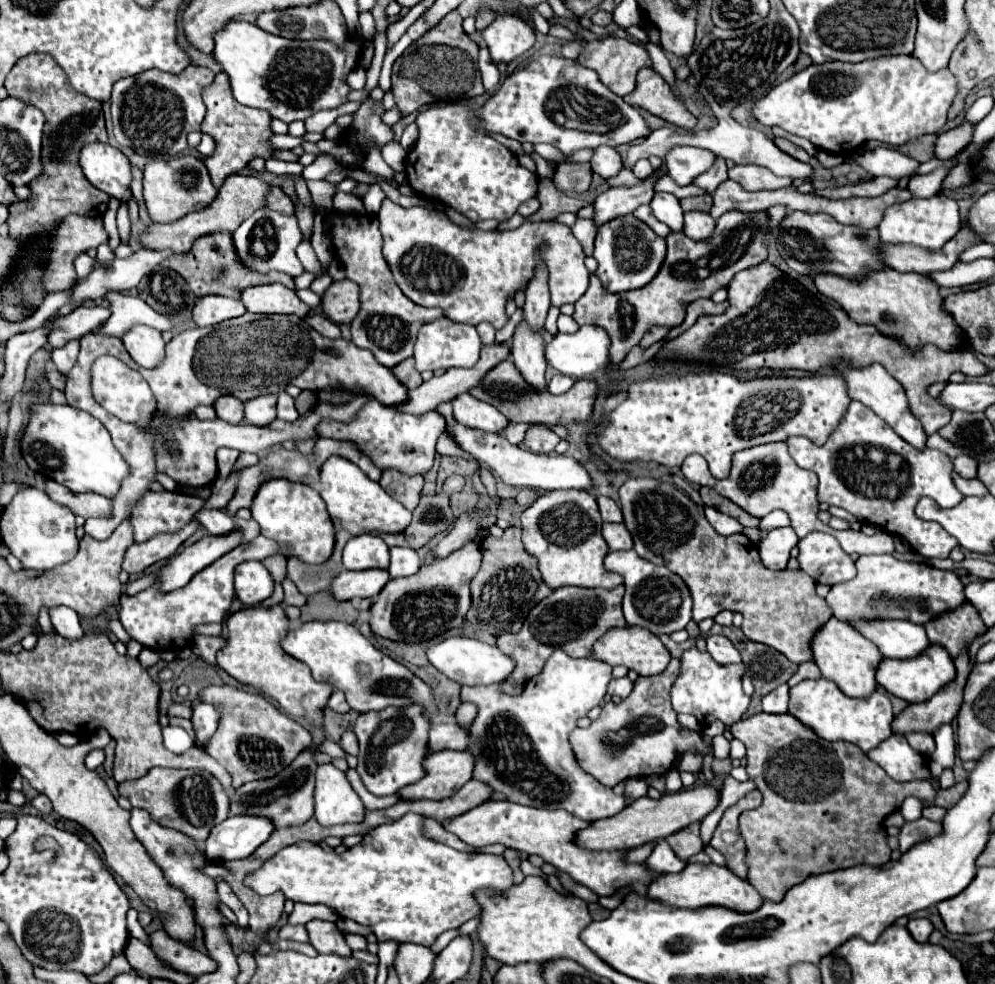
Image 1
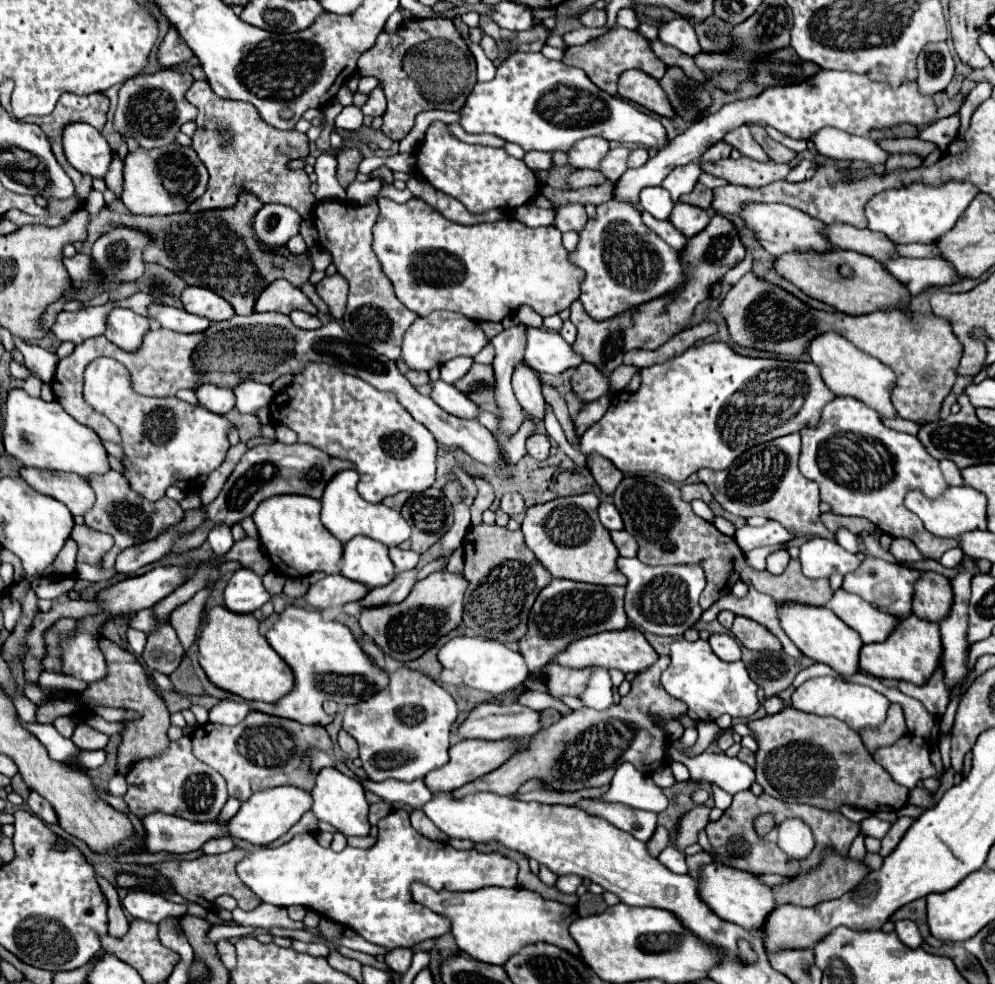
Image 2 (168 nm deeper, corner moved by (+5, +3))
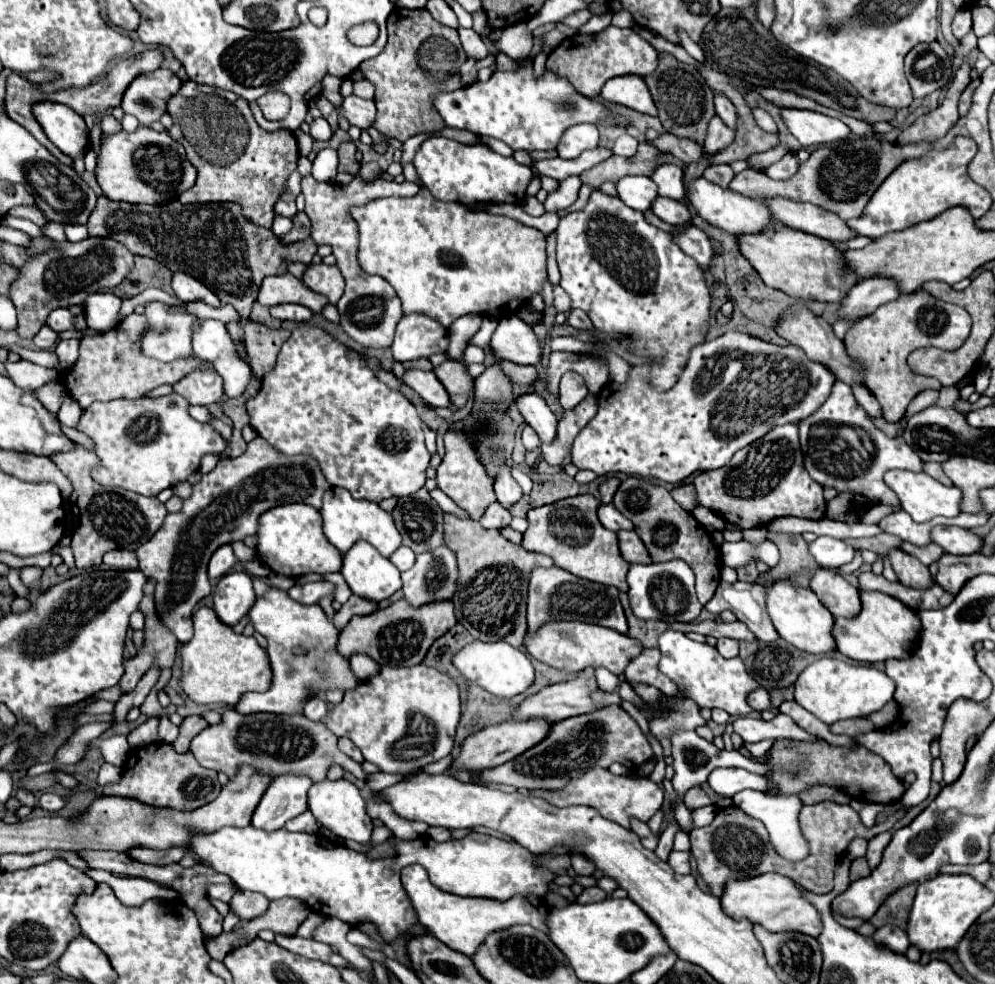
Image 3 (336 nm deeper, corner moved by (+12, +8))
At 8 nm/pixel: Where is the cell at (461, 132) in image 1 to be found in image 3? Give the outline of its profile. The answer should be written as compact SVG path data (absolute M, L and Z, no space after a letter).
M435 135L429 137L417 151L413 165L417 169L423 185L441 201L457 203L513 203L521 205L525 201L525 189L533 177L531 167L519 165L513 157L501 157L483 143L463 145L453 139Z

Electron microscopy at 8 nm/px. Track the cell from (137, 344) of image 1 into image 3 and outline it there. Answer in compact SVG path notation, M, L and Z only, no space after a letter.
M93 293L83 303L85 307L85 319L89 329L107 333L119 325L119 311L121 311L121 299L115 293Z

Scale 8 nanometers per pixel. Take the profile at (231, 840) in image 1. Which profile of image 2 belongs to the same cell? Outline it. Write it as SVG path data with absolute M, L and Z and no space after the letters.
M276 786L276 788L260 790L240 806L238 814L228 822L228 828L232 832L232 838L266 846L278 840L282 834L286 834L298 822L298 818L310 810L310 806L312 806L310 792L300 790L298 786Z

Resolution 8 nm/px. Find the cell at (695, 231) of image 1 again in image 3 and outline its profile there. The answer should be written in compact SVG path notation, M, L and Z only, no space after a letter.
M657 197L651 209L661 221L665 221L669 225L691 223L691 211L689 211L687 203L683 203L683 201L673 201L669 197Z

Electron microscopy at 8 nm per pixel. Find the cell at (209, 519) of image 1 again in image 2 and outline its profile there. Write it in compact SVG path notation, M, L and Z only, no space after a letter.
M218 524L218 526L214 526L214 528L210 530L208 542L210 542L210 546L212 546L212 550L214 550L214 554L216 554L218 558L222 558L222 556L232 548L232 544L234 544L230 530L228 530L226 526L222 526L222 524Z

